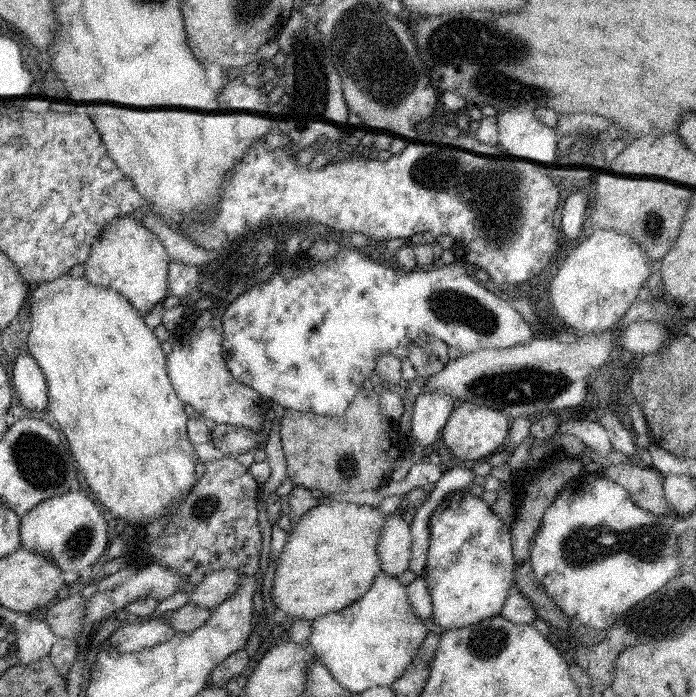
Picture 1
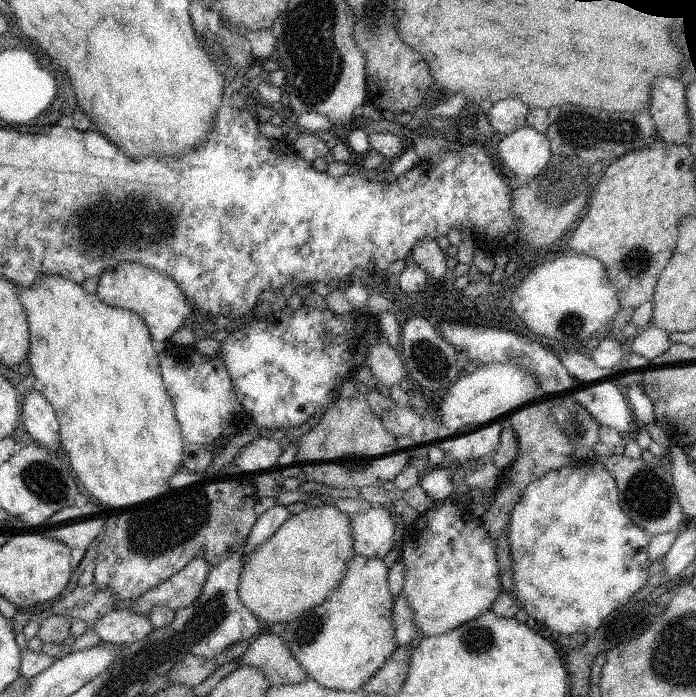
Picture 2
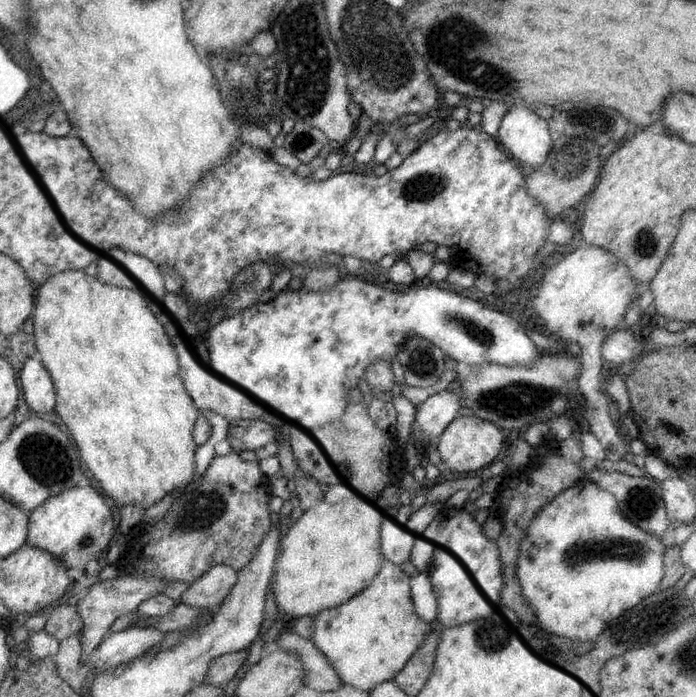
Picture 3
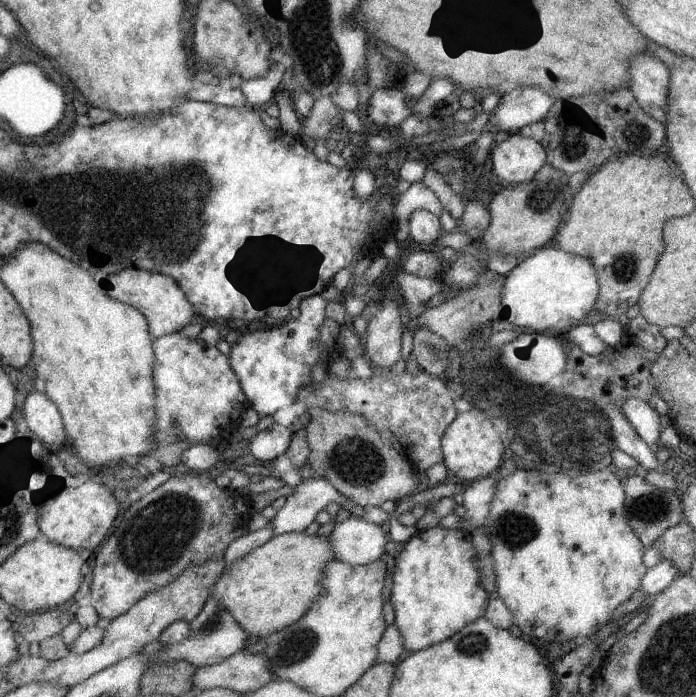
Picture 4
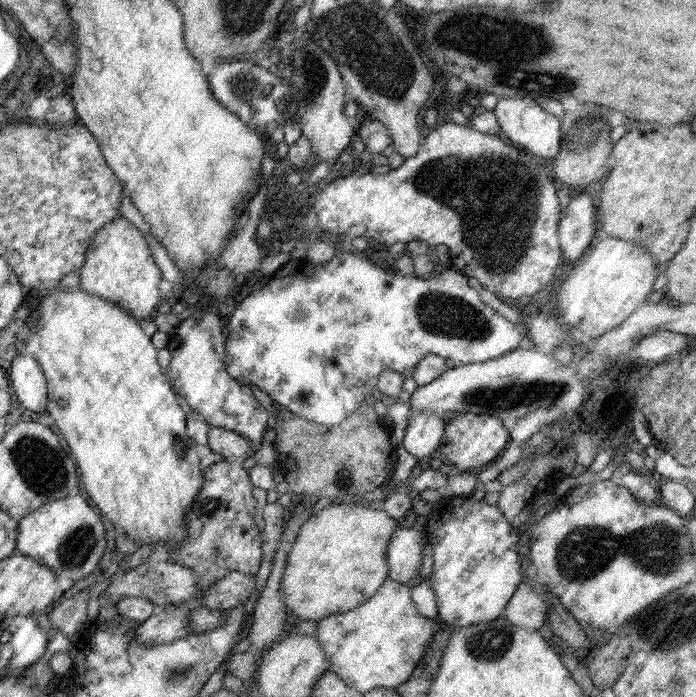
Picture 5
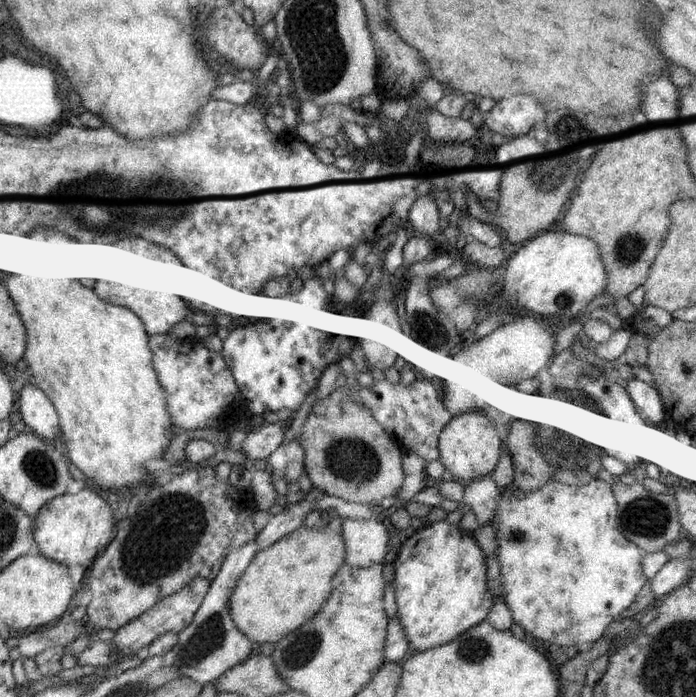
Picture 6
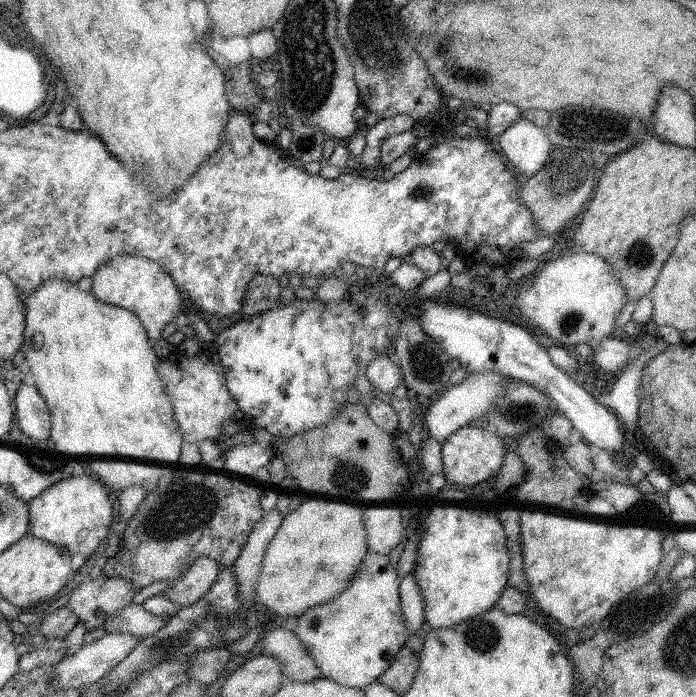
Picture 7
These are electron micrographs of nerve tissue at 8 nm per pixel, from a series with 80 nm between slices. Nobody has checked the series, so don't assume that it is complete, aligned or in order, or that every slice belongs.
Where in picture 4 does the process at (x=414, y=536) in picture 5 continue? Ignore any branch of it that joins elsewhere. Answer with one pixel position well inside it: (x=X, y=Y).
(x=354, y=543)

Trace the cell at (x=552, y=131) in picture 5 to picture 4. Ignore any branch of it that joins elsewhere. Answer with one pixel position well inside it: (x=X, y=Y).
(x=515, y=161)

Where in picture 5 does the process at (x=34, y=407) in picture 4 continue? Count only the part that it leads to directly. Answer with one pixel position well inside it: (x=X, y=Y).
(x=31, y=385)

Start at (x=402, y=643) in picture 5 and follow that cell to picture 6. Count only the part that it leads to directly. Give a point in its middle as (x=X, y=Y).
(x=334, y=656)

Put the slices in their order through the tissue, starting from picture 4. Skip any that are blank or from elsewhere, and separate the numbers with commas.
4, 6, 2, 7, 3, 1, 5

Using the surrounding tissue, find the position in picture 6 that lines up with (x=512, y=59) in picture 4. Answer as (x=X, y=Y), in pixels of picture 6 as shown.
(x=514, y=63)

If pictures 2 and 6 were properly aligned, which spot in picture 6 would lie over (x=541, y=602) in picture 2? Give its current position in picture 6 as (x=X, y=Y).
(x=539, y=612)

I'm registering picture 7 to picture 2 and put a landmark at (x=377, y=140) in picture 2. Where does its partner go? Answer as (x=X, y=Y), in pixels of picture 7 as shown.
(x=375, y=142)

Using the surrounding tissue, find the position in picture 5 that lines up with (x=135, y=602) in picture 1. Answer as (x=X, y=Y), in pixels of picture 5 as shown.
(x=135, y=605)

